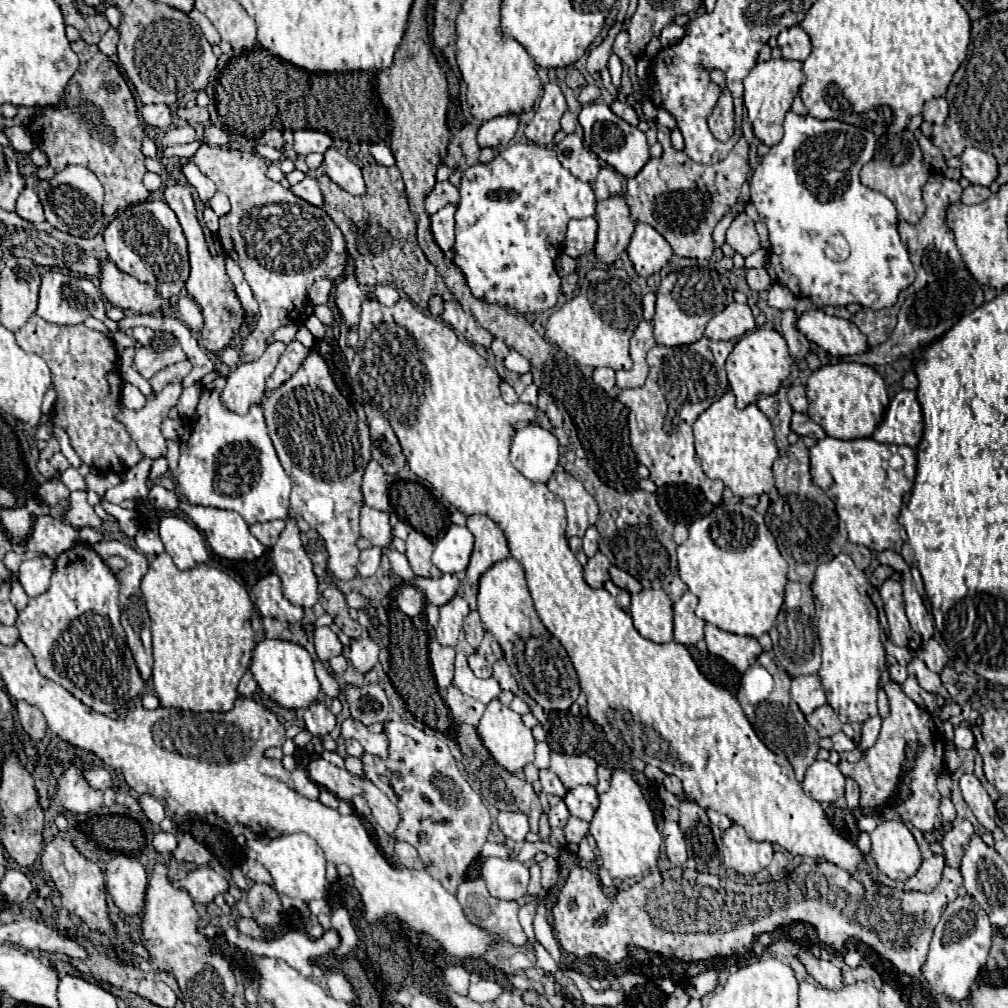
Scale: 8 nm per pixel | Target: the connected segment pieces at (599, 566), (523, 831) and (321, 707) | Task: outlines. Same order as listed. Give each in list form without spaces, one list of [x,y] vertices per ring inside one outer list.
[[[596,552],[596,556],[592,556],[588,560],[588,564],[584,566],[584,580],[586,580],[586,584],[590,588],[602,588],[604,582],[610,580],[608,568],[610,568],[610,560],[602,552]]]
[[[500,812],[498,814],[498,826],[506,838],[516,840],[516,842],[524,842],[524,838],[530,830],[528,818],[524,814],[512,814],[512,812]]]
[[[316,700],[304,710],[304,722],[306,722],[308,732],[312,732],[316,736],[324,736],[324,734],[330,734],[334,730],[336,716],[330,712],[326,702]]]

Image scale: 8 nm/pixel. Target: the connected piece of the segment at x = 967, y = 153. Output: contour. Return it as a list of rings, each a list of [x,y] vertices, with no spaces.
[[[966,148],[960,156],[962,162],[962,176],[970,184],[990,186],[998,176],[998,162],[992,154],[978,150],[978,148]]]

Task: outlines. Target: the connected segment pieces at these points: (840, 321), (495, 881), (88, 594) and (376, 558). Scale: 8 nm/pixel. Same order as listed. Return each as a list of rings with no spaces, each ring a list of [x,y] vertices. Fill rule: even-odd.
[[[810,310],[798,318],[798,330],[832,356],[856,356],[870,352],[866,334],[844,318],[828,316],[822,310]]]
[[[486,858],[482,864],[482,878],[494,898],[518,900],[526,896],[528,868],[514,858]]]
[[[84,542],[72,546],[56,558],[56,568],[52,574],[50,588],[46,594],[38,598],[30,598],[28,606],[18,612],[16,628],[20,632],[20,640],[28,646],[32,656],[36,658],[36,666],[40,674],[62,688],[66,688],[80,702],[90,706],[100,714],[110,714],[124,706],[128,700],[136,698],[146,682],[140,676],[134,656],[126,644],[126,634],[120,624],[120,600],[118,592],[120,584],[114,572],[106,566],[106,562]]]
[[[376,546],[368,548],[368,550],[362,550],[360,552],[360,562],[358,562],[358,574],[360,576],[372,576],[380,566],[380,556],[382,556],[382,552]]]

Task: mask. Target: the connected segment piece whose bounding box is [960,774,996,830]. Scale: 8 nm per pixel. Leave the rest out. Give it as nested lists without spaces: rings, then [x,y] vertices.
[[[964,774],[960,778],[960,790],[962,790],[964,802],[968,804],[972,814],[978,818],[978,822],[986,830],[994,830],[996,828],[996,824],[994,824],[996,808],[994,808],[992,798],[988,796],[986,788],[982,786],[982,782],[974,774]]]

